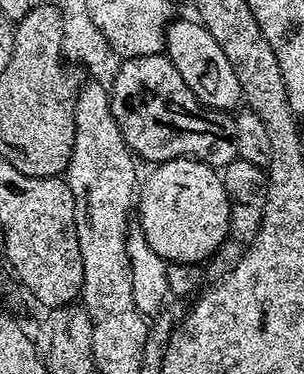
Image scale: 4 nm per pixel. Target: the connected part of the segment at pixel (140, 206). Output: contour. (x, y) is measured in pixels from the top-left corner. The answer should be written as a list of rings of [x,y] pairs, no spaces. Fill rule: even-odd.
[[[172,158],[166,162],[158,162],[152,167],[153,170],[149,175],[144,175],[143,181],[139,186],[139,197],[135,202],[135,218],[137,218],[141,223],[139,223],[139,229],[141,230],[143,236],[146,237],[147,244],[155,250],[155,252],[161,258],[164,258],[166,263],[170,262],[192,262],[194,264],[204,263],[204,258],[209,258],[221,245],[225,242],[225,237],[228,239],[230,237],[230,214],[229,214],[229,197],[225,191],[225,183],[223,181],[222,175],[218,173],[216,169],[212,166],[208,166],[207,163],[199,161],[197,158]]]

